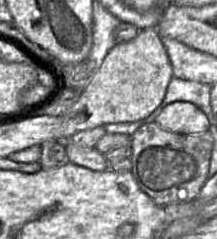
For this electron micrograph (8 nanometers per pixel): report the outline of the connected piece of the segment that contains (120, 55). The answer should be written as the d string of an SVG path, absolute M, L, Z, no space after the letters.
M149 27L128 42L116 43L108 52L91 82L81 92L78 100L61 117L60 140L66 141L77 132L113 123L135 122L147 118L163 101L169 82L173 78L170 59L157 29Z

